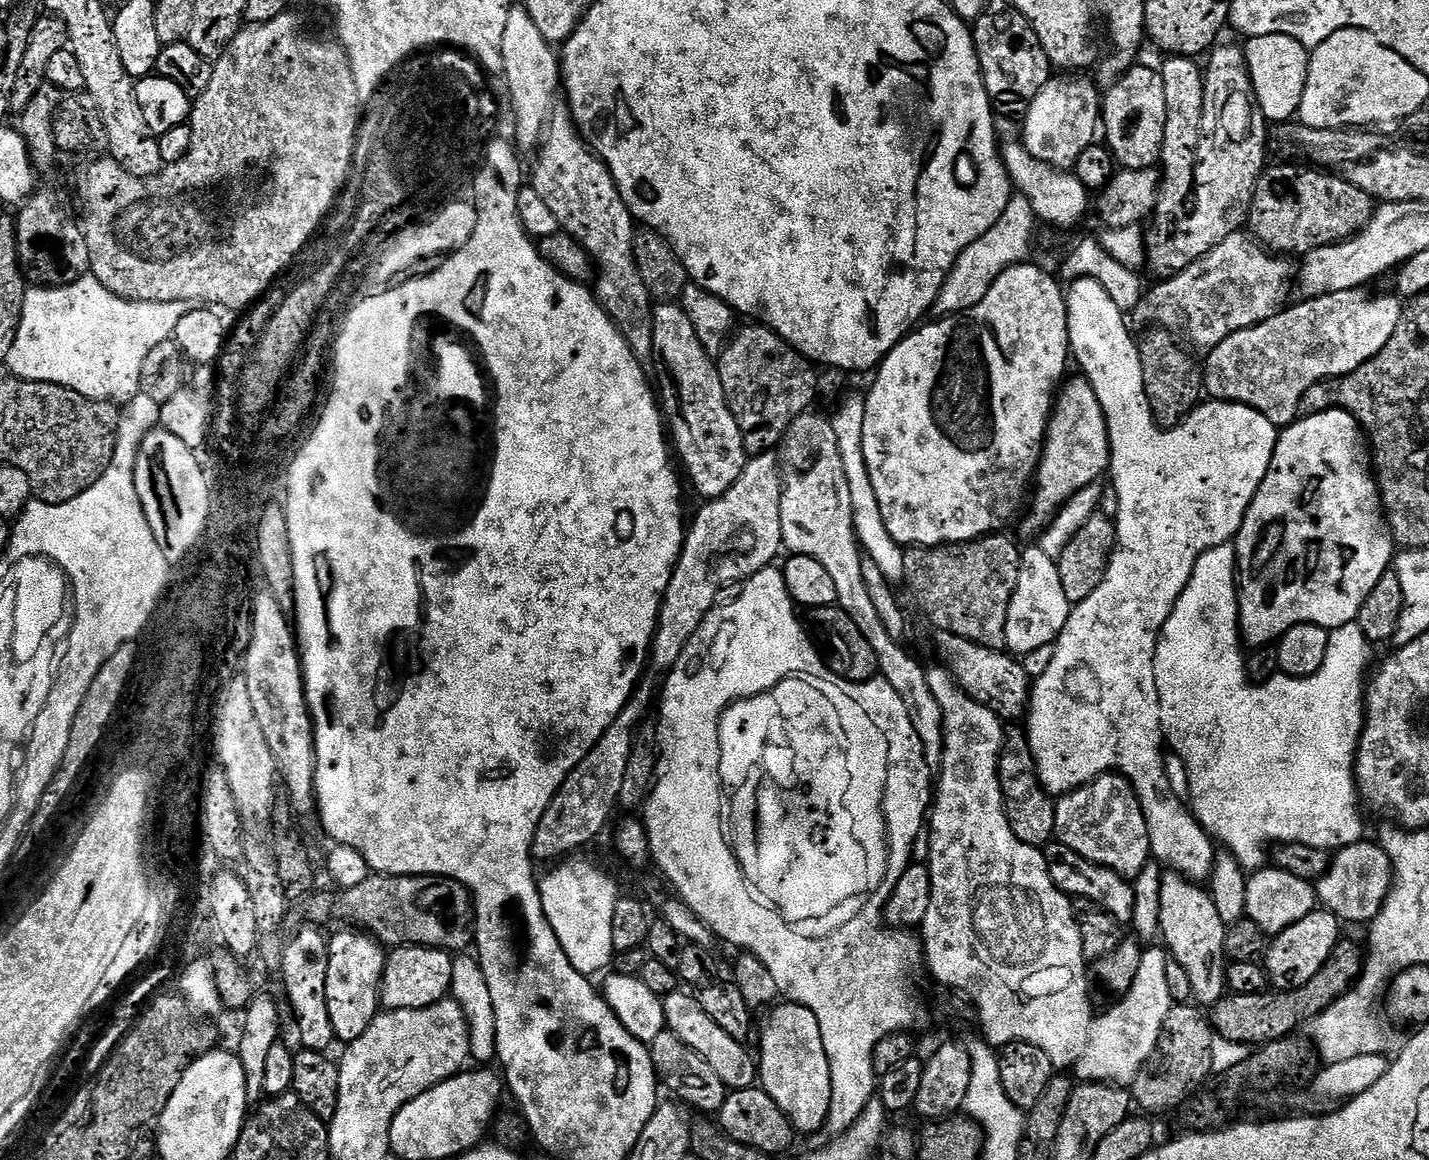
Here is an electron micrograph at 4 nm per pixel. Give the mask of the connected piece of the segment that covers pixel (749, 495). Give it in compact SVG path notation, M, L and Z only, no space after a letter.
M764 452L760 456L754 456L749 459L748 463L745 464L742 474L738 478L738 482L734 482L734 486L730 486L730 490L726 490L726 494L722 494L716 500L707 501L703 506L704 509L697 514L696 517L691 517L690 527L687 529L684 538L684 548L680 552L680 561L676 563L676 569L672 571L672 577L668 583L668 589L664 591L664 601L660 604L660 617L656 623L656 633L652 635L652 650L650 653L650 668L656 672L661 672L661 674L667 674L672 671L672 667L680 661L681 656L684 652L684 647L686 642L690 642L690 638L694 638L694 634L698 630L698 626L707 617L708 613L712 611L713 608L717 607L718 599L716 600L716 595L719 594L723 588L728 588L731 584L739 585L745 580L749 580L754 574L758 574L758 570L769 567L773 563L772 560L775 558L779 552L782 552L782 518L780 517L780 499L782 498L782 490L784 489L782 483L782 464L779 459L775 460L775 455L772 452Z

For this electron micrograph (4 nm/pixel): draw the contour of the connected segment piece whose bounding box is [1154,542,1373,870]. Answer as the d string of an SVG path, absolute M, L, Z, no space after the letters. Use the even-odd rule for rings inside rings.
M1229 542L1217 548L1211 548L1208 552L1203 552L1198 558L1198 562L1194 566L1194 574L1190 574L1190 582L1186 586L1186 590L1182 590L1166 626L1160 632L1160 641L1156 647L1154 658L1154 682L1158 687L1158 702L1162 710L1164 738L1167 747L1174 750L1180 756L1182 762L1186 764L1186 772L1189 775L1192 815L1208 831L1209 836L1215 838L1221 845L1224 843L1223 847L1232 854L1233 858L1239 862L1240 867L1245 870L1259 870L1265 867L1264 847L1271 840L1277 840L1275 843L1280 846L1305 844L1315 848L1339 849L1342 842L1349 839L1348 816L1352 820L1356 820L1360 816L1361 805L1358 803L1358 789L1354 773L1356 770L1356 748L1360 745L1360 736L1364 733L1366 723L1366 677L1370 672L1368 659L1371 658L1373 652L1366 634L1362 634L1359 623L1356 622L1331 629L1326 646L1326 662L1322 662L1322 670L1318 670L1318 674L1307 676L1301 680L1297 676L1276 674L1273 680L1268 680L1265 684L1248 684L1248 672L1243 668L1243 651L1245 652L1240 635L1240 597L1238 595L1236 545ZM1267 748L1268 784L1264 784L1264 751Z

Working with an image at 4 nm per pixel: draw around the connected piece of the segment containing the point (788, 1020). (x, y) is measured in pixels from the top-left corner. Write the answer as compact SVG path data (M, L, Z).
M780 1002L767 1013L764 1025L759 1025L760 1052L758 1051L758 1084L764 1089L774 1102L790 1118L793 1128L797 1133L817 1132L823 1129L830 1114L832 1101L832 1087L830 1086L830 1062L826 1058L826 1046L822 1046L822 1030L818 1027L818 1018L806 1006L791 1002Z

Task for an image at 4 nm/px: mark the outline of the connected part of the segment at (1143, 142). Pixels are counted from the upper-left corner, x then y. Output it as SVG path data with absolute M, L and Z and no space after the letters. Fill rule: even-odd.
M1133 66L1109 88L1112 89L1110 89L1108 93L1105 91L1102 96L1102 136L1107 143L1109 150L1112 152L1113 160L1116 161L1121 169L1129 172L1137 172L1143 168L1156 168L1157 165L1160 164L1160 151L1162 150L1162 142L1164 141L1164 135L1166 134L1166 86L1162 86L1162 78L1160 77L1159 71L1157 71L1155 67L1139 68L1139 66Z

